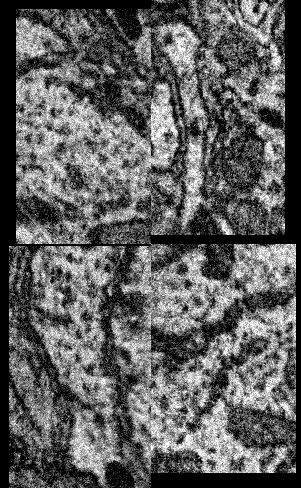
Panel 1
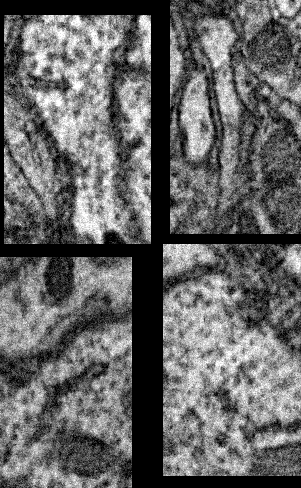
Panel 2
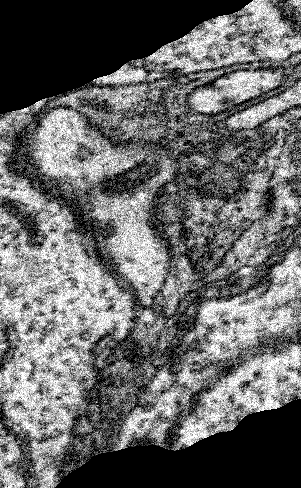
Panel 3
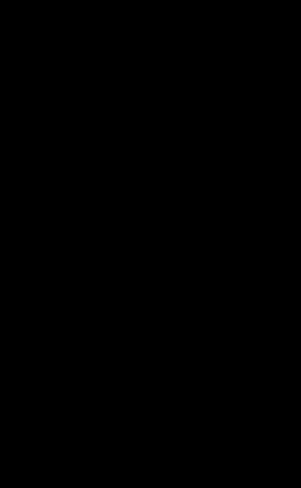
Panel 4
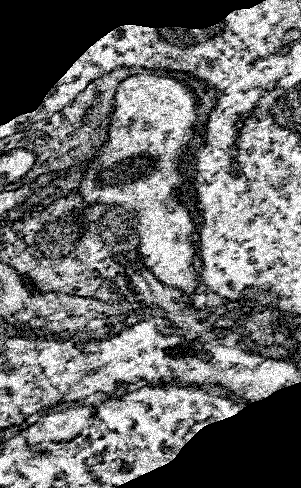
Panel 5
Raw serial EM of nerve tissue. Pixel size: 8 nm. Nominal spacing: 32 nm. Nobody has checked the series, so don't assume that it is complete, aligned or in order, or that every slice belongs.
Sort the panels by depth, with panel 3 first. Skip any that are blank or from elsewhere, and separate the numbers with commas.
3, 5, 2, 1

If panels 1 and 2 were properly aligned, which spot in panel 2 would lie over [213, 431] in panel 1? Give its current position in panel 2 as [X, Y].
[43, 459]

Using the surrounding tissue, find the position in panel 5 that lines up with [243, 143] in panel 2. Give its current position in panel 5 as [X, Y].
[35, 204]

